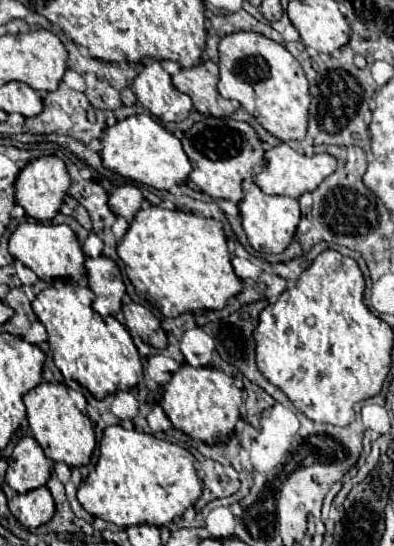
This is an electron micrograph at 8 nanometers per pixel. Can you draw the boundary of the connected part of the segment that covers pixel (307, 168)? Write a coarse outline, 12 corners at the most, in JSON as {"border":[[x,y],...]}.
{"border":[[287,143],[267,149],[255,183],[295,199],[337,167],[333,155],[307,157]]}

